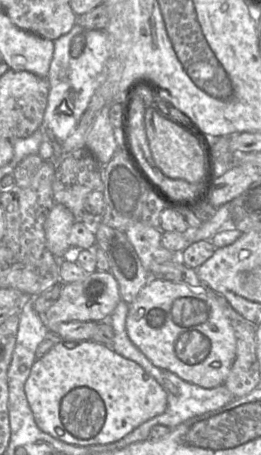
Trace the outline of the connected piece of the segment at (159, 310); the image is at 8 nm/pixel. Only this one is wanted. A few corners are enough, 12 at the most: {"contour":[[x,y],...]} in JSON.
{"contour":[[150,278],[128,306],[158,368],[224,384],[236,337],[219,303]]}

